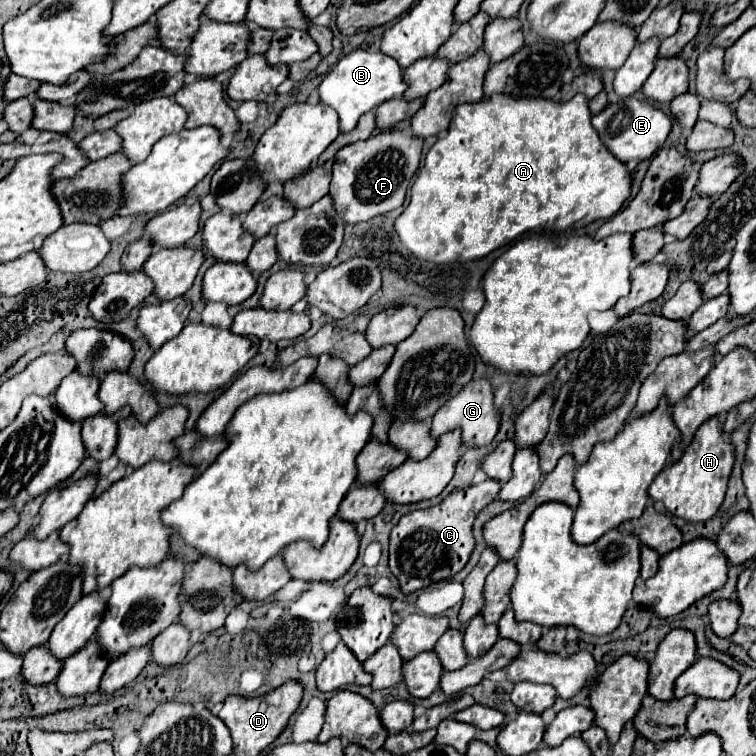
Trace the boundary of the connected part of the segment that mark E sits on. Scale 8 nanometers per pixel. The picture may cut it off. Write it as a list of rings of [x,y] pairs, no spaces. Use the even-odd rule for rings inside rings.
[[[637,97],[619,99],[617,103],[609,103],[599,115],[591,119],[595,131],[599,133],[605,147],[621,161],[643,161],[651,159],[659,147],[665,143],[669,131],[671,131],[671,119],[663,115],[659,109],[655,109],[649,101],[641,101]]]

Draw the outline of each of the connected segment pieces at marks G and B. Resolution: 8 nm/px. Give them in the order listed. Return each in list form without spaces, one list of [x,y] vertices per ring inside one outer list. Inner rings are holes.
[[[477,379],[477,381],[467,383],[463,387],[463,391],[457,397],[449,399],[449,403],[445,403],[445,407],[441,407],[441,411],[437,411],[437,415],[433,417],[431,435],[435,439],[439,439],[443,433],[449,433],[455,429],[461,431],[461,439],[467,445],[485,447],[493,441],[493,437],[499,429],[499,411],[493,405],[493,389],[487,379]]]
[[[357,49],[349,55],[345,55],[321,81],[319,85],[319,101],[327,107],[333,107],[339,115],[339,131],[349,133],[355,129],[359,117],[381,103],[389,99],[401,97],[405,91],[403,83],[403,71],[399,69],[397,61],[389,55],[383,55],[381,51],[369,53],[363,49]]]

